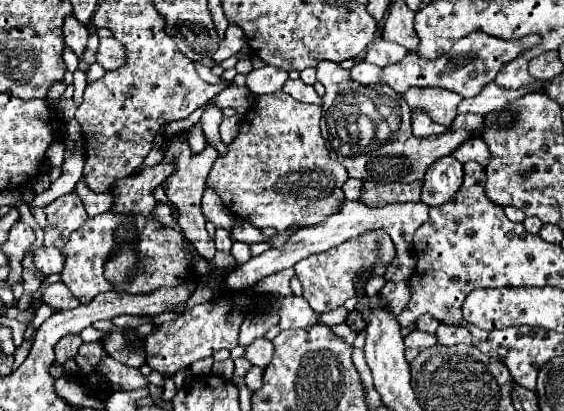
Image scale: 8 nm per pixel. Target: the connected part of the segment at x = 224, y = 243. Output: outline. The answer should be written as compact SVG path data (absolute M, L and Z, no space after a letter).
M216 229L216 237L214 237L214 241L216 241L216 249L218 251L230 251L230 247L232 247L232 241L230 241L230 237L228 237L228 231L224 231L224 229Z

